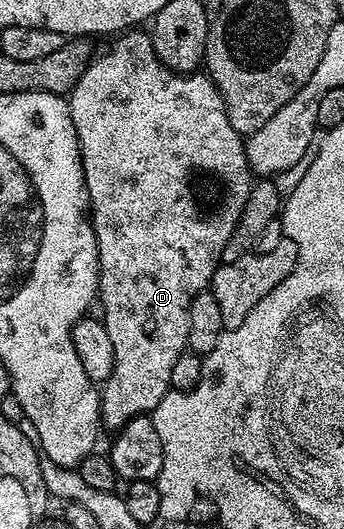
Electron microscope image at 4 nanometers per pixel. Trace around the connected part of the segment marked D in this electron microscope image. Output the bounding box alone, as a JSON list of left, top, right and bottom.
[66,31,253,431]

